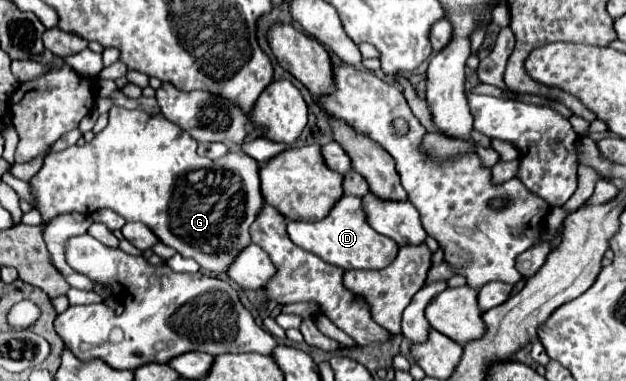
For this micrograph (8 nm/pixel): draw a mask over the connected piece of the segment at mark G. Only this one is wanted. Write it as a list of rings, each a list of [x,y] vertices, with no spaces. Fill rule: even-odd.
[[[113,106],[105,130],[85,146],[49,152],[43,160],[43,168],[29,184],[39,200],[39,212],[45,222],[63,212],[93,214],[109,208],[127,222],[143,222],[165,246],[175,248],[185,258],[197,260],[201,268],[213,274],[227,274],[233,258],[251,244],[249,226],[257,220],[265,204],[259,190],[259,164],[243,152],[229,152],[219,160],[209,160],[197,156],[195,150],[197,142],[177,124],[165,120],[163,114],[147,116],[139,110]]]

